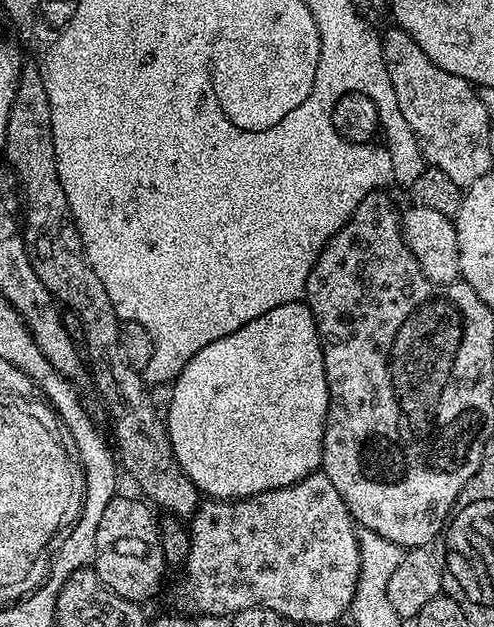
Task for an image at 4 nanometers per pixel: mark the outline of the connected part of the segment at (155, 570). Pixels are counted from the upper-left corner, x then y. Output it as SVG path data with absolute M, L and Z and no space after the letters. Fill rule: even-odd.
M117 494L110 506L106 506L102 522L98 522L94 557L94 567L101 582L111 592L133 602L150 599L159 590L166 573L157 513L140 500Z

